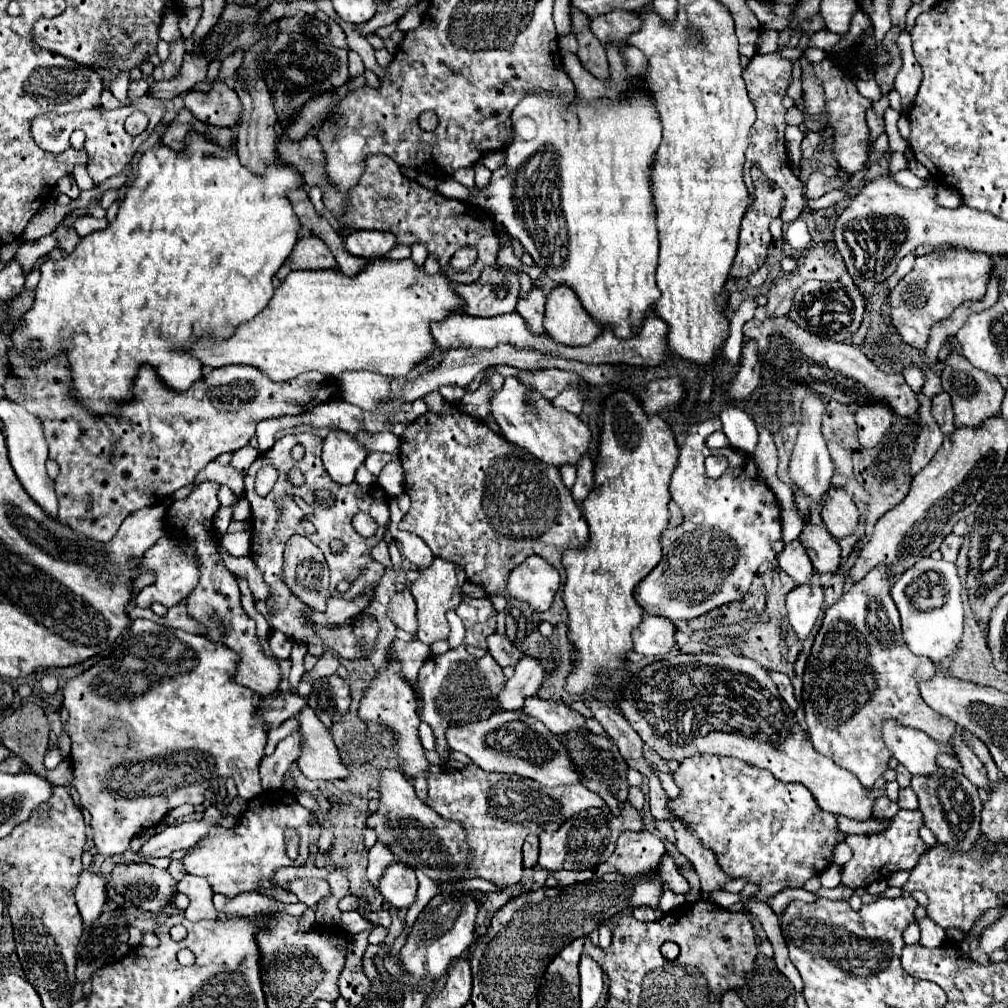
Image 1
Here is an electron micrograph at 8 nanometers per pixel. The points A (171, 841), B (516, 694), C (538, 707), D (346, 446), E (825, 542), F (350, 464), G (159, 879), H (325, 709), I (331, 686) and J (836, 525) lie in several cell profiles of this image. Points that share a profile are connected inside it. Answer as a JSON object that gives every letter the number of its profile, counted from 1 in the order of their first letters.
{"A":1,"B":2,"C":3,"D":4,"E":5,"F":4,"G":6,"H":7,"I":7,"J":8}

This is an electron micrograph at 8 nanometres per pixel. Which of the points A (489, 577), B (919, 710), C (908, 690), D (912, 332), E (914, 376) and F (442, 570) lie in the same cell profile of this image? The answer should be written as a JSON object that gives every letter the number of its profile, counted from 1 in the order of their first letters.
{"A":1,"B":2,"C":2,"D":3,"E":4,"F":5}

